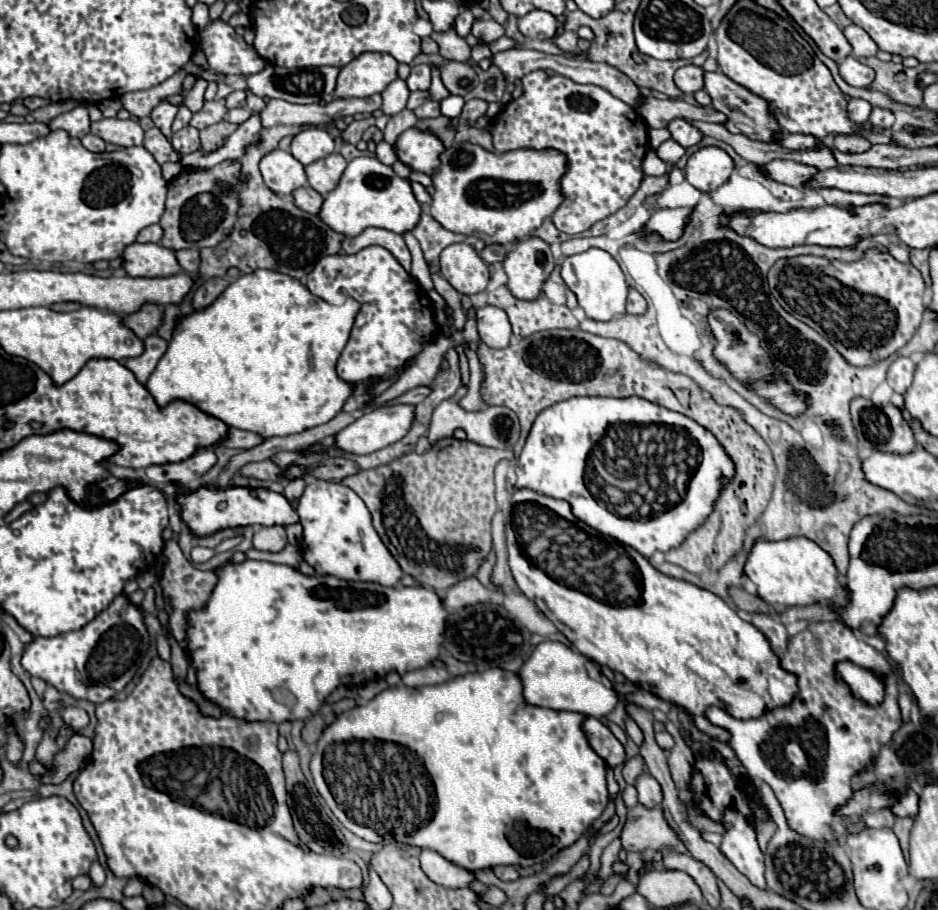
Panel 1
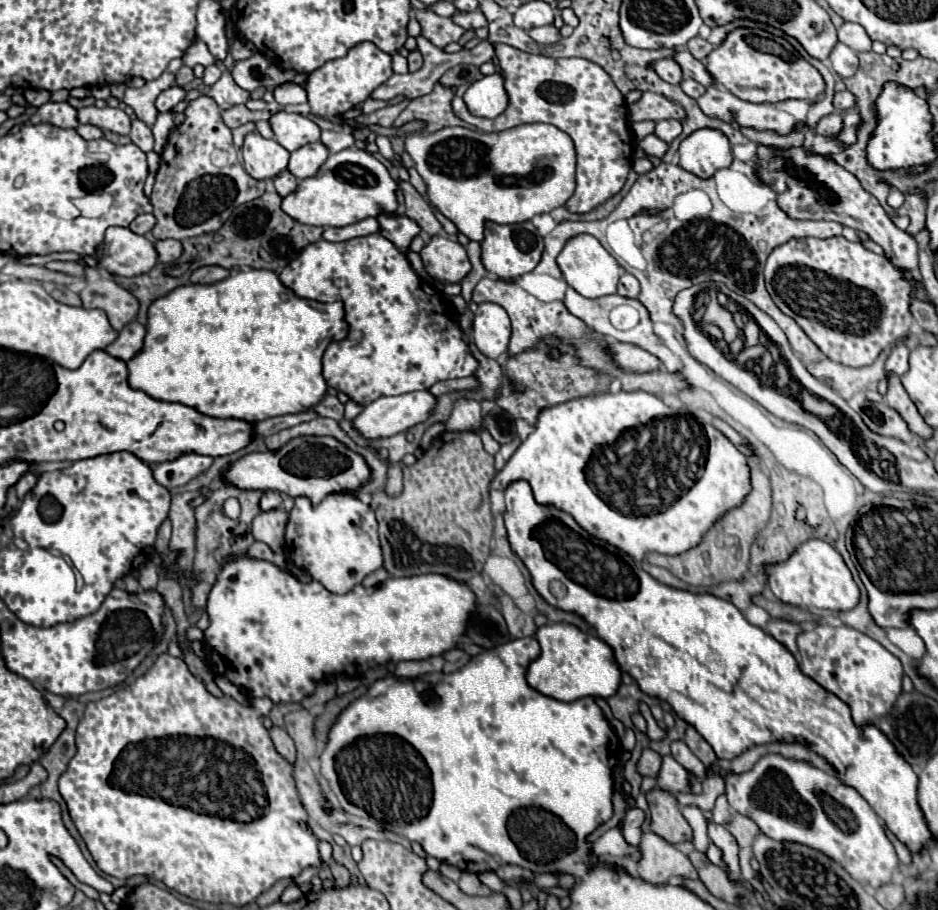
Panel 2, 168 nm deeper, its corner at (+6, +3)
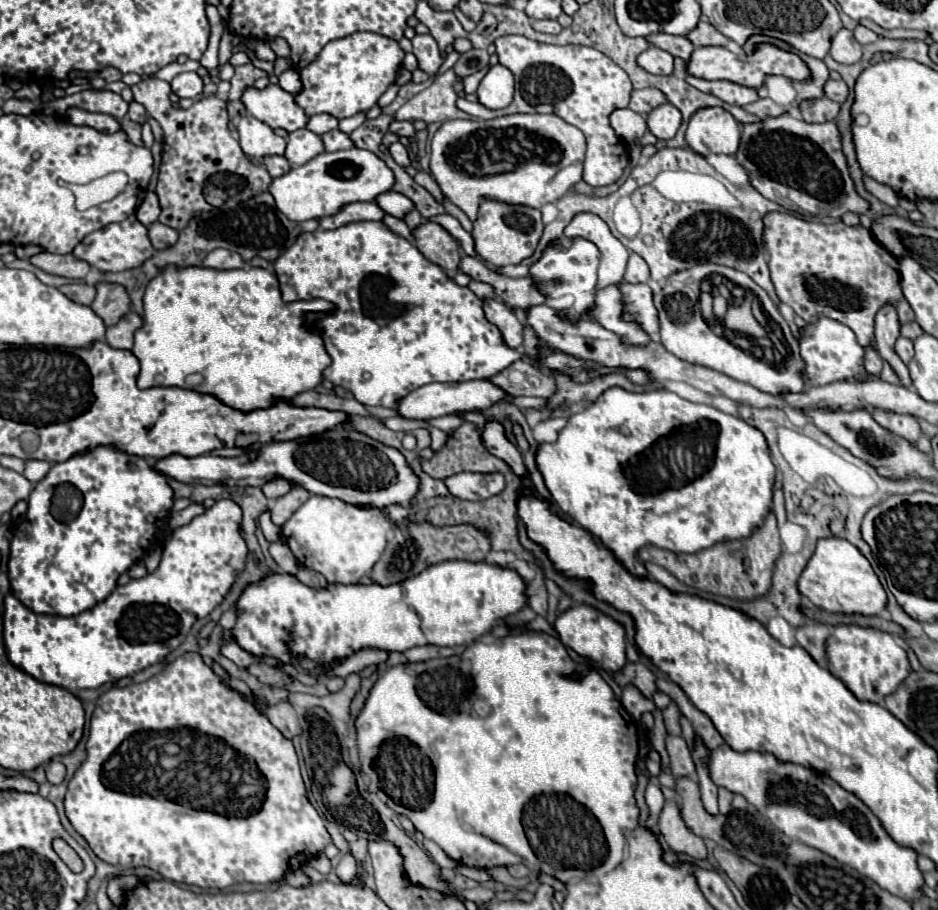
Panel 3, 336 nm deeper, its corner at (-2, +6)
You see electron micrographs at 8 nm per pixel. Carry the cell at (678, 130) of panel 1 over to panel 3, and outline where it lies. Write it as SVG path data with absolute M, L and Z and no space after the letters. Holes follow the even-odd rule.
M669 103L659 105L647 115L647 127L657 139L675 137L679 125L681 125L681 111L677 111L677 107Z

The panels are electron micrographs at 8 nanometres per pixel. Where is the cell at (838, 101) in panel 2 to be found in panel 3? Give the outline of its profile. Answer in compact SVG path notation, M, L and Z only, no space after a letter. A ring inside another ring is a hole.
M829 79L825 85L825 95L837 103L845 103L847 95L849 95L849 87L845 81L833 81Z

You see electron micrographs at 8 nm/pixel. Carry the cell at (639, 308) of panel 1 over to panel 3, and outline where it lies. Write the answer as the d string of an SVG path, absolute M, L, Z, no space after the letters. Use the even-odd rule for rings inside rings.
M631 253L623 279L627 283L647 283L647 279L649 279L649 267L647 267L647 263L639 255Z

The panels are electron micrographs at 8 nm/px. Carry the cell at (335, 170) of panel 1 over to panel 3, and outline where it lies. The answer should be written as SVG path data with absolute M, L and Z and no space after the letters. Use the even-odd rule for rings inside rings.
M301 129L301 131L293 131L289 135L289 143L287 143L287 149L285 149L285 159L293 167L297 167L297 165L307 163L309 159L317 157L321 151L325 151L321 137L311 133L309 129Z

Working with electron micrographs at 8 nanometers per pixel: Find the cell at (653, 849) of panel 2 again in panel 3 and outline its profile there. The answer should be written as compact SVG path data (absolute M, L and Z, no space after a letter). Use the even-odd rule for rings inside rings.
M665 803L661 817L659 817L659 833L663 835L663 839L671 851L683 853L695 861L707 859L707 849L703 845L703 839L693 835L685 827L685 823L679 815L677 803Z

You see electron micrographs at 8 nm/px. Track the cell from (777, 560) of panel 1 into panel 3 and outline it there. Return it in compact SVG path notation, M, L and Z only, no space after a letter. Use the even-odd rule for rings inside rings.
M837 537L817 541L817 549L811 555L807 567L803 569L797 581L797 589L813 605L833 613L873 615L883 611L887 603L887 595L877 575L873 573L869 561L847 539L837 539Z

